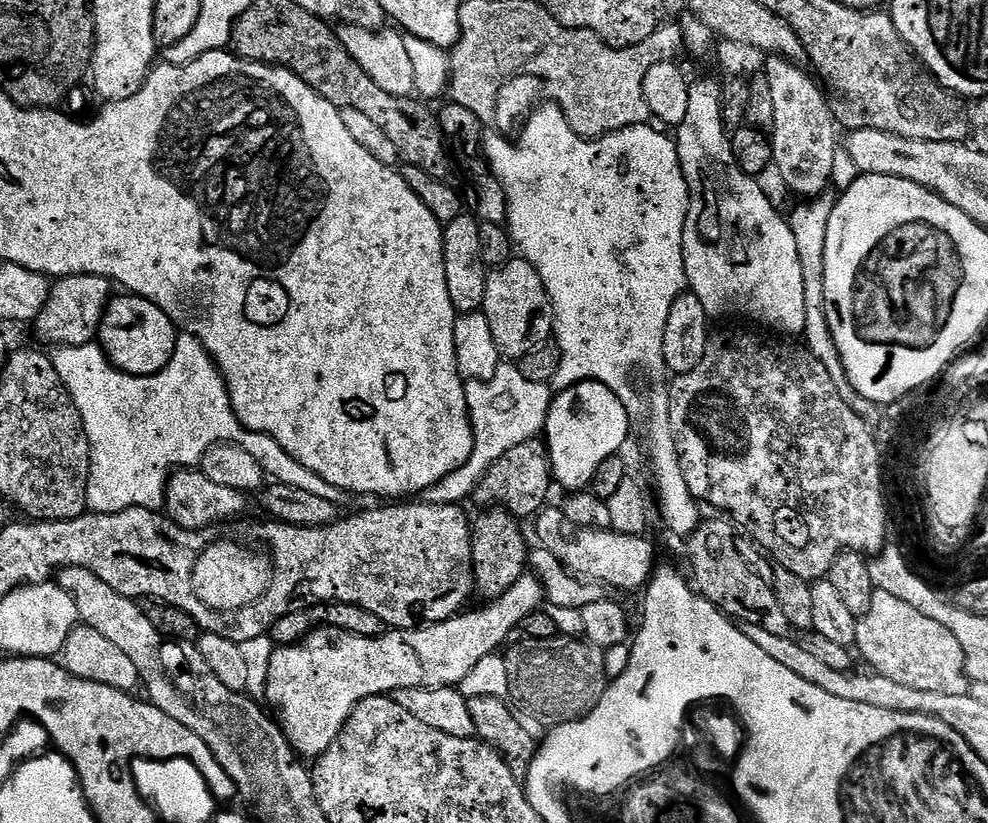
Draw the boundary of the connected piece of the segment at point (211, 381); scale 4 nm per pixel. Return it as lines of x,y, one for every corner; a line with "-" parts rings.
187,334
179,337
176,353
172,355
172,361
153,376
131,376
127,372
121,372
108,359
103,347
97,343
84,344
82,347
67,349
68,360
55,359
53,364
58,370
58,376
64,387
67,389
76,411
80,415
84,433
87,434
89,444
89,460
96,460
96,472
88,469
88,508
93,512
124,512
128,508
151,508
160,510
166,504
166,480
165,477
173,470
183,469
185,466
196,466
201,463
206,452
213,446
213,442
208,439
208,416
216,420
216,412
224,412
224,395
228,393
228,386
224,382
224,377
220,375
220,369
216,366
216,361
208,355
197,336

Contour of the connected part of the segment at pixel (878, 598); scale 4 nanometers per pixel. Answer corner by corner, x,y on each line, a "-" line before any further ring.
873,591
870,608
856,621
855,647
873,673
918,691
964,694
970,681
964,671
964,651
954,634
912,606
882,591

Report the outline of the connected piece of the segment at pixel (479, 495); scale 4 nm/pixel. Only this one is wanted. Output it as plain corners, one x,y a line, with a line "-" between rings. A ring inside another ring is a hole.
539,439
525,441
515,446
504,457
498,458
479,480
474,500
482,506
499,506
516,518
535,517
545,507
548,487
553,487
552,465
548,458
548,449
-
540,442
540,444
539,444

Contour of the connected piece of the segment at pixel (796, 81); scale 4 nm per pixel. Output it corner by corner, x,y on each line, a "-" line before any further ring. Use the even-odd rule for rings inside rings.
772,58
766,69
770,94
774,94
774,122
770,129
775,171
787,184
789,193
816,198
832,180
836,168
836,132
829,97
811,75
795,68
788,58

